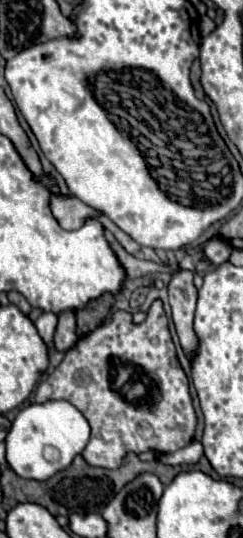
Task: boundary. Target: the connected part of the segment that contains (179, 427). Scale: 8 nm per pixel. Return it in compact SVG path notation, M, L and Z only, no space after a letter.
M153 303L143 323L133 323L129 311L115 311L97 329L83 335L75 347L71 347L57 369L39 383L35 401L45 403L47 399L65 399L75 405L91 425L91 441L83 451L83 459L93 467L117 469L127 453L145 453L149 449L159 453L173 453L185 443L193 441L195 435L195 411L189 395L189 381L181 369L181 363L171 341L167 317L161 303Z

